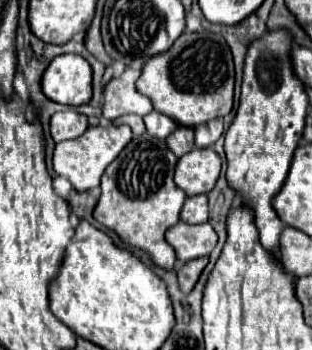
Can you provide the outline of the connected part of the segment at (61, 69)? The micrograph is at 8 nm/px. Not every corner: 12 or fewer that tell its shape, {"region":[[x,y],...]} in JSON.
{"region":[[58,55],[42,93],[62,105],[92,99],[92,69],[80,55]]}

